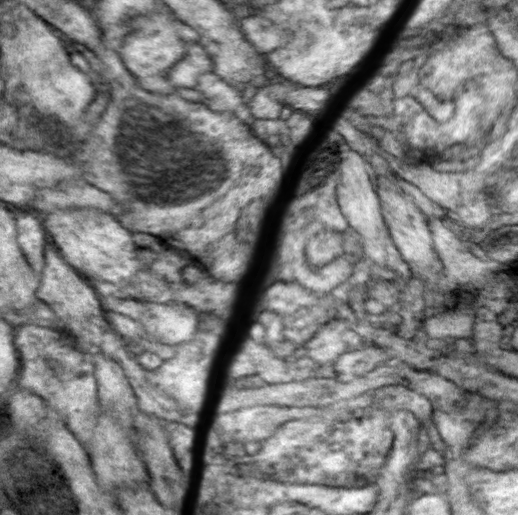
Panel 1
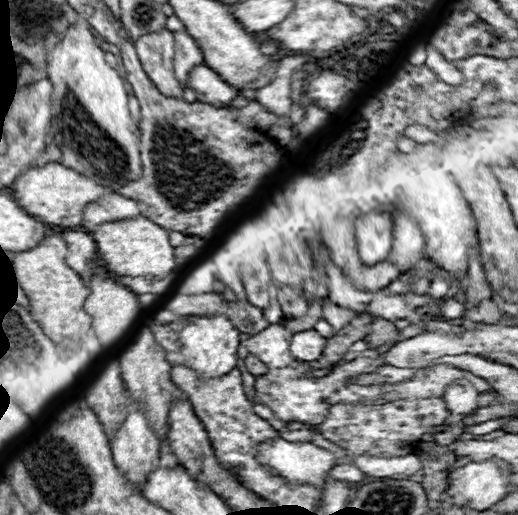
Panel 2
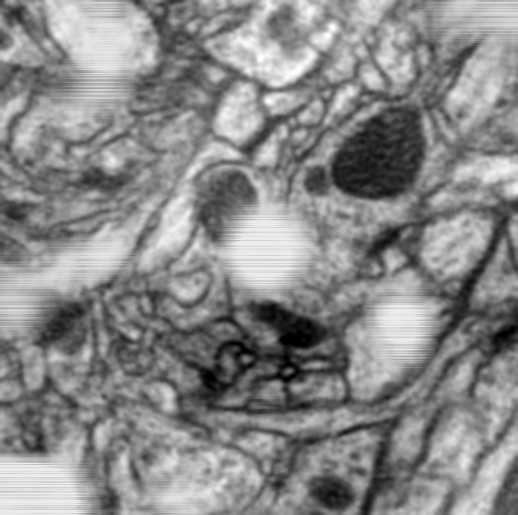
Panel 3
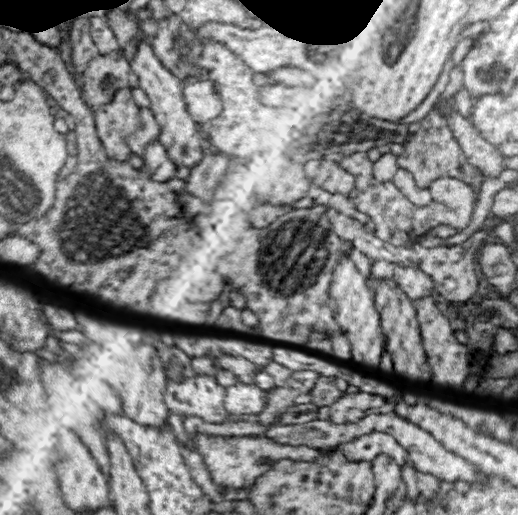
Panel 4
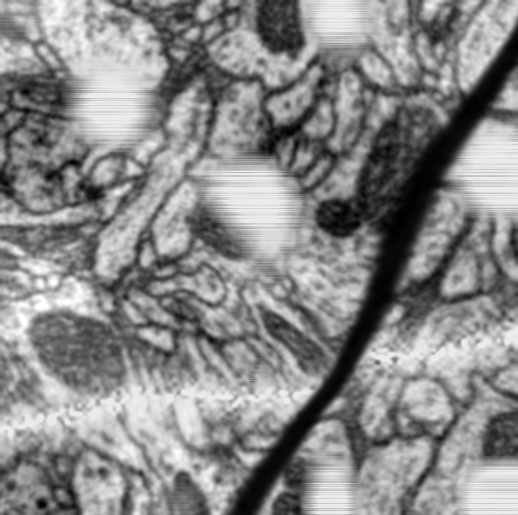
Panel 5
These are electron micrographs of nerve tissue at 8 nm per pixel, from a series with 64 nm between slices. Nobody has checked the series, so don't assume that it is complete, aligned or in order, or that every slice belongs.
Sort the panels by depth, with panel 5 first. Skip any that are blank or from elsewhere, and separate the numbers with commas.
5, 3, 1, 4, 2

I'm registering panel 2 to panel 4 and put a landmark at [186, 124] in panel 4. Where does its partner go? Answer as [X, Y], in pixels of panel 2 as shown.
[237, 39]

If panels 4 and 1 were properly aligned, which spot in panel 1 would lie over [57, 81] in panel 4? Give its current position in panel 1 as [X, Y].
[61, 15]

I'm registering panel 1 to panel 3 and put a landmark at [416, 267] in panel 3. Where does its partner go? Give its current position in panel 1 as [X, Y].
[146, 275]

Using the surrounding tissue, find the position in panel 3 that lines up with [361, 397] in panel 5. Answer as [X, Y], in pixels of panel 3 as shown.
[402, 408]

